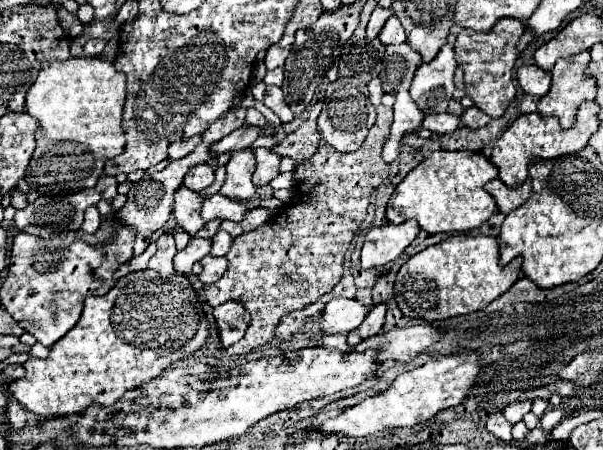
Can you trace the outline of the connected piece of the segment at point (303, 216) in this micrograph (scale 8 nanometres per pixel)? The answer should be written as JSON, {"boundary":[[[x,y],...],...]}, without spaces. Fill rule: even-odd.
{"boundary":[[[373,78],[367,84],[367,88],[369,88],[371,102],[375,104],[375,110],[377,110],[377,120],[371,126],[371,132],[367,134],[367,140],[361,144],[361,148],[355,152],[343,154],[343,152],[337,152],[335,148],[331,148],[329,144],[321,144],[317,148],[317,152],[307,162],[303,162],[295,168],[297,194],[295,194],[293,202],[283,206],[267,224],[263,224],[257,230],[251,230],[243,236],[237,236],[231,244],[231,250],[227,252],[227,260],[229,260],[227,272],[215,284],[209,284],[205,288],[205,298],[211,306],[219,306],[227,300],[239,300],[251,312],[251,324],[249,324],[245,336],[226,349],[229,355],[247,354],[251,350],[261,348],[267,342],[271,342],[273,328],[277,326],[277,322],[285,314],[285,310],[287,312],[299,310],[299,308],[315,302],[319,296],[327,294],[341,280],[343,256],[345,256],[353,236],[359,230],[361,222],[367,216],[367,204],[369,204],[367,198],[369,198],[371,190],[377,188],[389,174],[389,166],[381,160],[381,148],[389,138],[393,110],[381,104],[383,88],[381,88],[379,78]],[[343,188],[353,188],[353,204],[351,204],[351,200],[345,200],[343,196],[339,198],[339,194],[345,192]]]}

